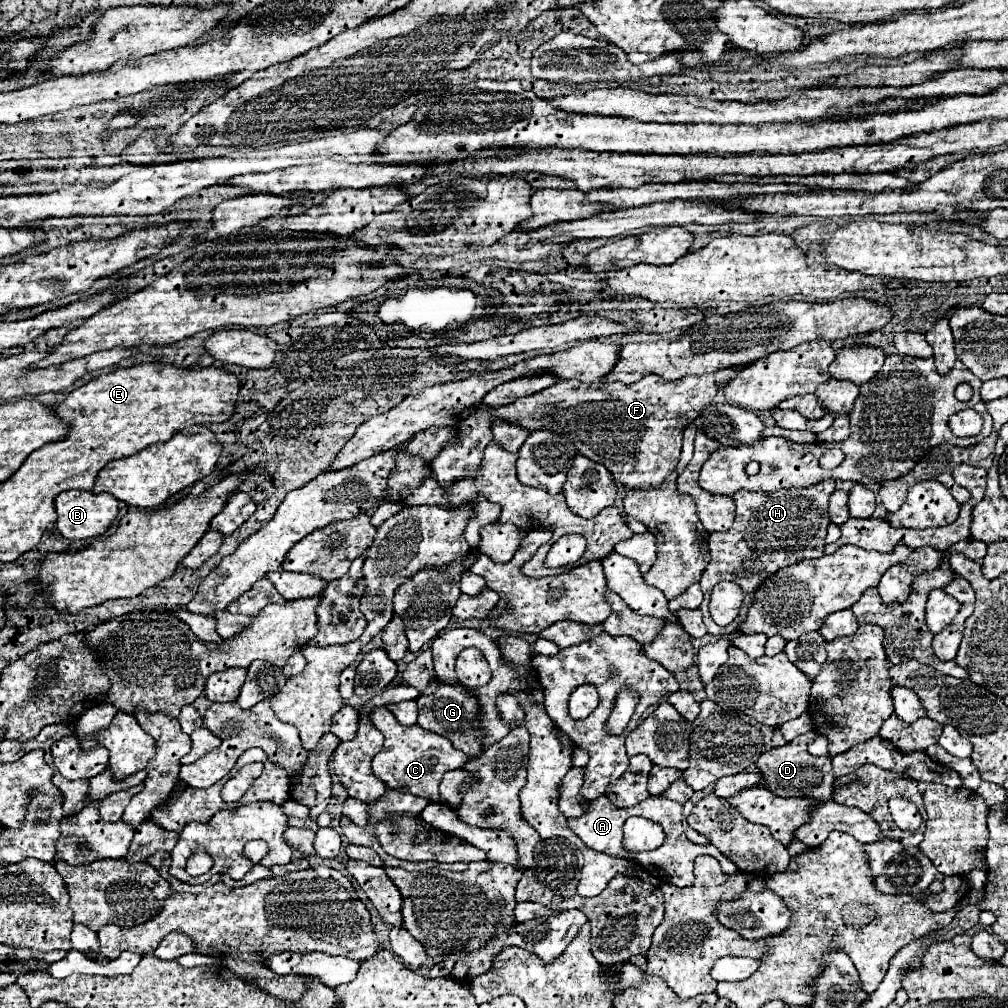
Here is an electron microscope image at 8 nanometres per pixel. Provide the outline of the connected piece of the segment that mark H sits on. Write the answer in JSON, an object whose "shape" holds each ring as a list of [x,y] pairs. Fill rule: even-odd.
{"shape":[[[823,480],[809,488],[783,488],[775,492],[749,492],[739,490],[735,492],[733,500],[737,504],[737,516],[729,532],[715,532],[709,538],[711,548],[711,564],[705,568],[701,576],[701,590],[703,590],[703,622],[713,636],[731,636],[739,628],[739,624],[747,618],[747,610],[751,606],[753,594],[759,588],[759,584],[775,574],[783,566],[797,564],[801,560],[813,560],[823,556],[825,548],[825,534],[829,526],[829,514],[827,514],[827,502],[829,496],[835,492],[835,480]],[[729,580],[743,588],[745,600],[741,608],[741,616],[735,618],[727,626],[717,626],[711,620],[709,614],[709,596],[715,584]]]}

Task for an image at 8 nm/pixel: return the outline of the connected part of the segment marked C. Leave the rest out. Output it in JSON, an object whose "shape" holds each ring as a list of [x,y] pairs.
{"shape":[[[385,706],[373,708],[369,720],[385,736],[383,750],[373,758],[373,764],[371,764],[371,770],[375,772],[375,776],[383,784],[387,784],[387,788],[397,788],[397,790],[403,790],[409,794],[423,796],[431,802],[439,802],[439,782],[441,782],[443,774],[447,770],[463,768],[463,764],[467,762],[467,754],[453,748],[453,744],[447,738],[435,736],[433,732],[419,728],[417,724],[399,726],[395,716]]]}

